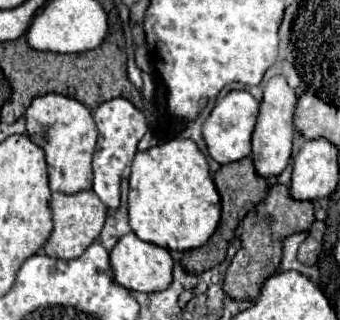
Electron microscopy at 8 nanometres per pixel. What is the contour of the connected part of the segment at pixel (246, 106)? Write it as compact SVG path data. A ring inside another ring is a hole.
M242 89L230 91L226 97L218 99L216 107L212 109L202 129L210 157L220 165L226 165L250 155L250 139L256 125L256 117L258 117L258 101L248 91Z

